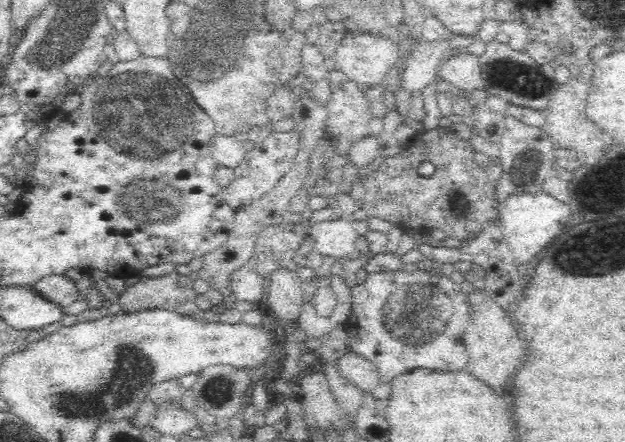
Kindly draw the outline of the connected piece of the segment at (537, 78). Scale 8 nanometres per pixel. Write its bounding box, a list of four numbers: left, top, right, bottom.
[477,40,559,111]

